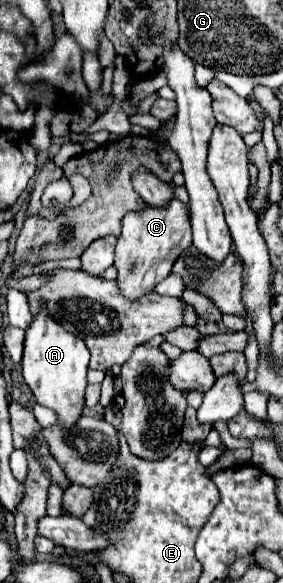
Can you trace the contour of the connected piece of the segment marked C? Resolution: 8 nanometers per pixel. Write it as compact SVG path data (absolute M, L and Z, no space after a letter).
M179 199L167 203L167 207L143 207L123 217L123 229L117 237L115 267L119 271L117 281L121 293L127 299L137 299L151 293L153 287L171 273L175 259L191 245L191 223L189 209Z

